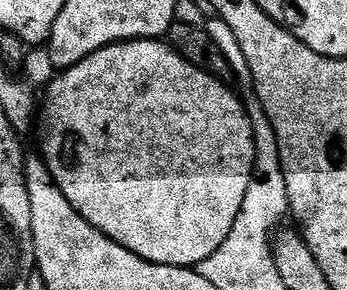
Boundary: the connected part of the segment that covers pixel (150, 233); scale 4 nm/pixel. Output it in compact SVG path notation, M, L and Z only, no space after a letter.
M124 40L122 44L110 44L93 54L89 54L77 66L62 69L46 85L47 97L41 100L41 118L43 114L43 133L39 136L39 144L43 160L47 164L49 174L55 184L65 194L65 198L89 222L89 226L97 226L101 234L105 234L113 242L125 246L133 254L145 258L154 264L164 264L174 268L195 268L205 258L209 258L229 238L229 230L233 230L233 222L241 210L241 202L245 200L245 190L249 190L251 177L255 175L255 135L244 101L239 101L218 75L202 72L197 66L176 52L170 43L158 40Z

